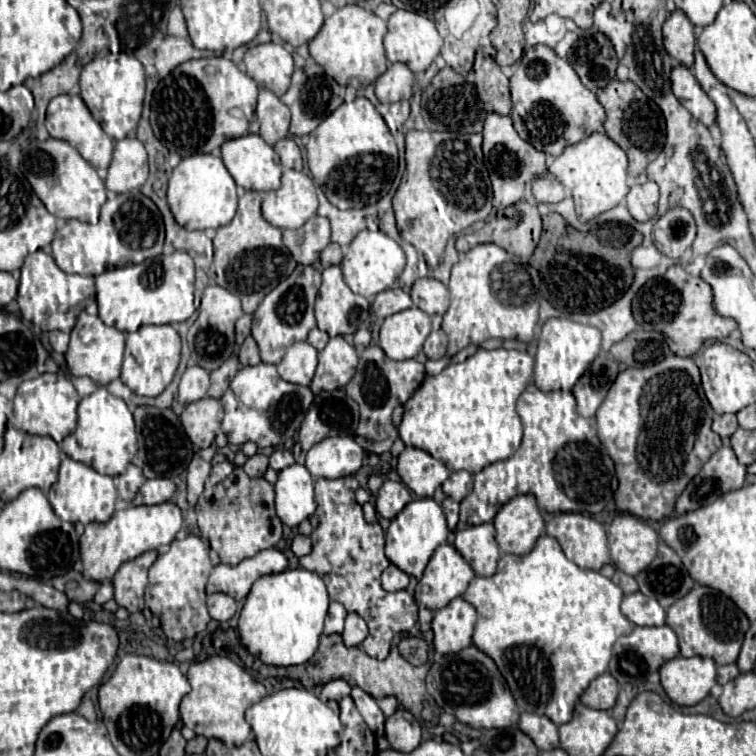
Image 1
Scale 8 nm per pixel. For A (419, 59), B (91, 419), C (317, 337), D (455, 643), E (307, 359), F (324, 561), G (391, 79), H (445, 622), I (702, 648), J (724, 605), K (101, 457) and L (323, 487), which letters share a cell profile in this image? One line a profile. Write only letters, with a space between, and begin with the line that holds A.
A
B K
C
D H
E
F L
G
I J

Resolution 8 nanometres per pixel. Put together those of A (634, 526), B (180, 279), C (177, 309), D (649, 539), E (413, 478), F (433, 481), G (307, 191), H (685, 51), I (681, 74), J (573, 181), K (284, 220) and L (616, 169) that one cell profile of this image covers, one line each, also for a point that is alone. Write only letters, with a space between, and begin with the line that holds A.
A D
B C
E F
G K
H
I
J L

